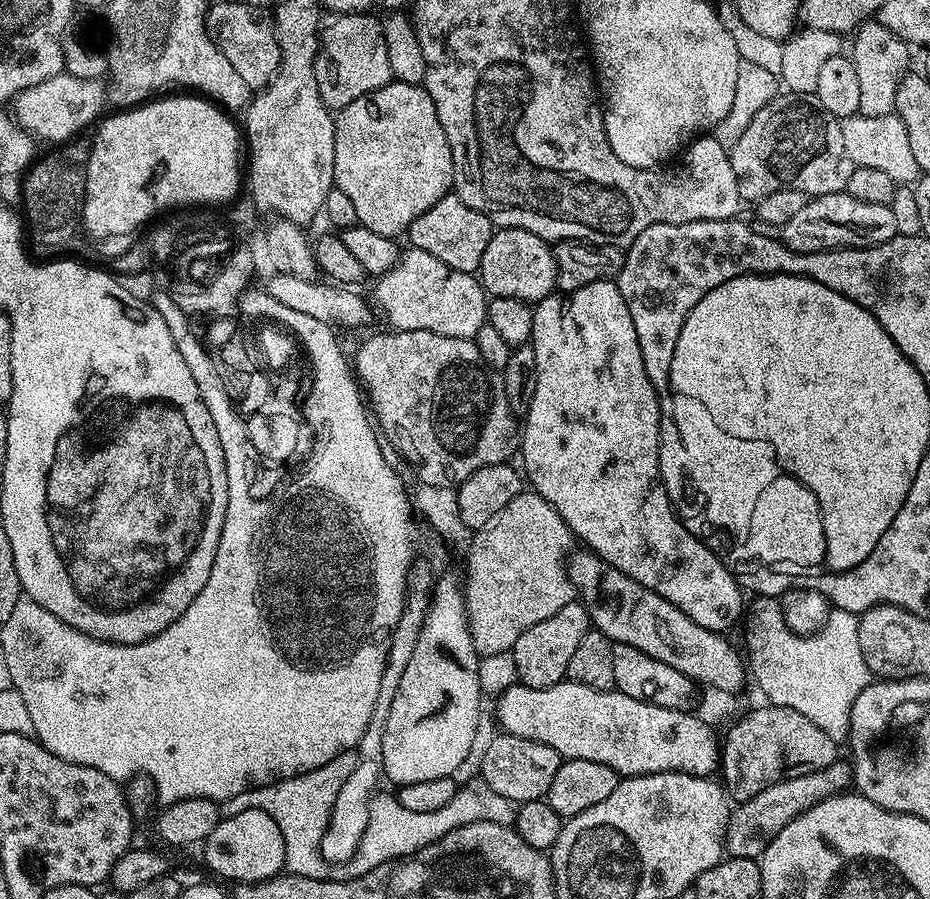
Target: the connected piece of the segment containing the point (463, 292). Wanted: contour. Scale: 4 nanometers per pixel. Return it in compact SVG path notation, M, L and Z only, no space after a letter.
M397 262L389 272L375 281L376 289L373 290L371 299L374 301L379 315L381 312L392 323L389 325L401 332L413 332L419 328L425 328L450 338L472 340L476 335L476 331L488 319L489 297L480 285L479 279L473 273L454 270L445 264L437 264L435 262L424 262L428 264L404 263Z

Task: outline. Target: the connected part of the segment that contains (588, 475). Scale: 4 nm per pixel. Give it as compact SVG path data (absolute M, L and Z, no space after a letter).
M603 280L602 282L590 282L590 286L582 286L582 290L574 290L567 294L553 294L545 300L539 301L533 307L534 330L530 341L534 350L534 358L538 358L536 373L538 382L534 390L534 398L530 402L528 415L522 420L522 435L518 449L519 459L524 459L523 475L530 483L531 491L537 492L546 502L558 510L558 514L566 522L573 537L580 540L581 545L587 546L610 566L622 570L630 578L640 576L640 584L644 580L688 580L688 576L700 576L700 580L720 580L720 592L728 592L728 612L736 612L743 615L746 610L745 593L739 584L733 569L716 553L695 536L686 530L686 526L676 515L672 507L672 500L668 497L668 491L660 478L660 410L658 390L646 378L646 366L642 366L642 350L638 350L638 334L634 334L634 322L630 318L630 310L626 310L626 302L620 293L620 287L615 280Z

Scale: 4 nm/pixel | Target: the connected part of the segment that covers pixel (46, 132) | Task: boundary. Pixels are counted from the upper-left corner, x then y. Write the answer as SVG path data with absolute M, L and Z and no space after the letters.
M62 71L54 78L46 78L46 82L38 82L38 86L30 86L18 93L11 101L10 112L29 136L40 142L49 140L49 145L59 146L79 137L83 133L80 131L106 108L106 88L102 85L100 80L74 78L69 72Z

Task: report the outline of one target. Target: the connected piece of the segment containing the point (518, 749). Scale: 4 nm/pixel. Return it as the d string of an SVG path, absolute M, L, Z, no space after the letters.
M499 735L484 748L484 757L480 760L483 783L490 790L494 790L494 794L502 794L502 798L512 801L517 806L531 800L545 799L550 790L550 782L554 782L554 774L558 774L562 757L550 750L550 746L537 740Z

